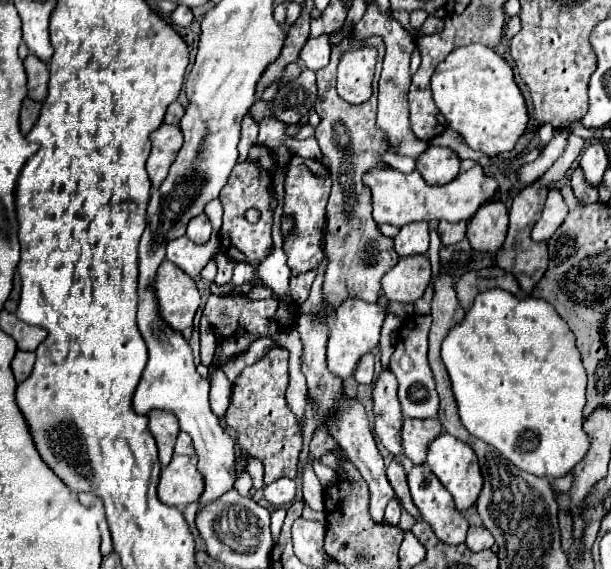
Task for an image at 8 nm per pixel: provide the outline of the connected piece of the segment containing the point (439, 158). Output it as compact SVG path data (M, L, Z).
M429 146L417 158L417 170L427 184L447 184L459 174L461 158L451 148Z

